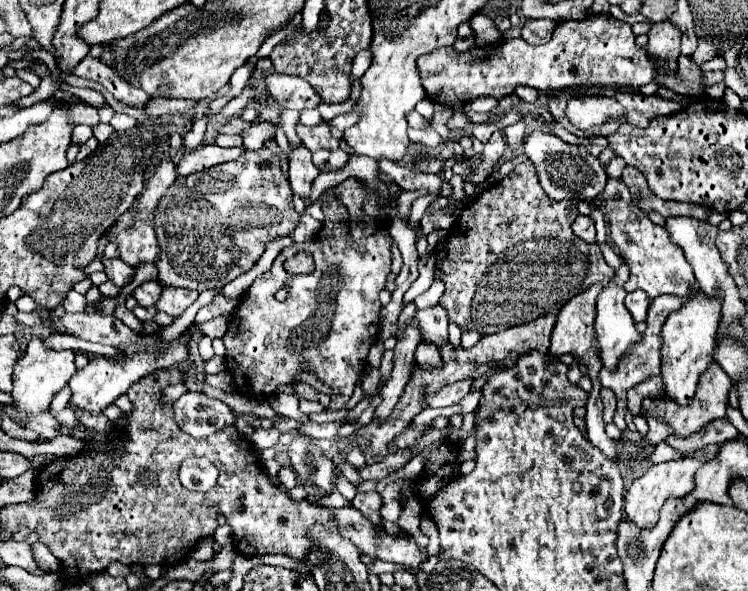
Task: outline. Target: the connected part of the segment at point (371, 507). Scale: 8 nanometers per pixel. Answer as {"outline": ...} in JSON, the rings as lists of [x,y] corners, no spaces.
{"outline":[[[366,492],[366,494],[356,494],[352,506],[358,508],[360,512],[364,512],[364,516],[368,516],[368,520],[372,520],[372,524],[380,524],[380,504],[382,504],[382,496],[378,492]]]}

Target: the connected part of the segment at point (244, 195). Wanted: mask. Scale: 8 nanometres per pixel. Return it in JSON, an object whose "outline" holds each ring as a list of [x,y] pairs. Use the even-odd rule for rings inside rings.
{"outline":[[[262,146],[258,152],[244,150],[238,160],[212,166],[186,178],[178,178],[176,184],[168,188],[154,216],[154,230],[162,250],[160,260],[156,260],[160,284],[194,288],[198,292],[206,288],[224,288],[230,280],[248,272],[262,258],[266,246],[272,240],[288,236],[296,230],[300,216],[292,206],[288,176],[276,174],[276,166],[280,168],[280,160],[268,150],[268,146]],[[262,160],[268,160],[270,166],[260,166]]]}

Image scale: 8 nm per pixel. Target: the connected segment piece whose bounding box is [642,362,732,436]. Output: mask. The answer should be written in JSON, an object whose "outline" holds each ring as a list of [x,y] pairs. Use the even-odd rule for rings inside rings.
{"outline":[[[710,364],[708,370],[700,376],[698,386],[696,386],[696,400],[692,400],[692,404],[688,408],[680,408],[678,404],[672,404],[672,400],[664,398],[664,400],[644,400],[644,418],[660,418],[666,426],[670,426],[674,430],[674,434],[678,436],[690,436],[694,432],[704,430],[710,422],[724,418],[726,416],[726,406],[728,406],[728,392],[732,388],[732,380],[730,376],[720,368],[720,364]]]}

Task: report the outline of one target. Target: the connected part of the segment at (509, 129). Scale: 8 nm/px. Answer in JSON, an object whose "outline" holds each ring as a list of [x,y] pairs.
{"outline":[[[518,120],[516,124],[512,126],[506,126],[504,130],[506,134],[506,144],[510,150],[518,150],[522,146],[522,140],[524,140],[524,120]]]}

